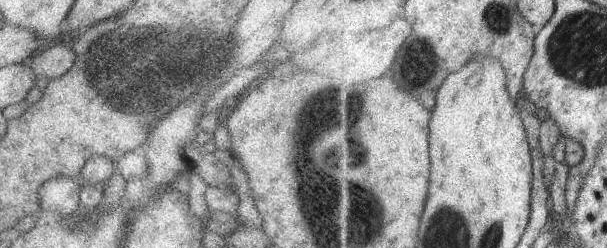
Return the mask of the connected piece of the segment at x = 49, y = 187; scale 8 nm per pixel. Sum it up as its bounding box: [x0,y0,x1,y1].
[36,177,78,216]

